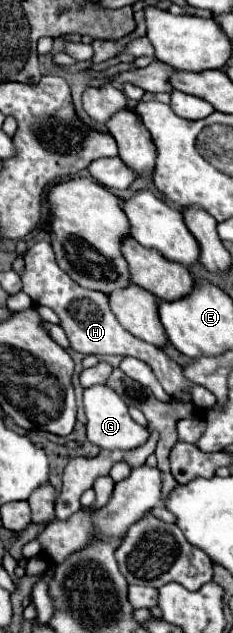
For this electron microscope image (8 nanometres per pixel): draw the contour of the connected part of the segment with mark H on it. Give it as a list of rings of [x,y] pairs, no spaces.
[[[39,241],[27,251],[25,269],[21,273],[21,291],[27,293],[35,305],[47,305],[59,315],[61,327],[65,329],[65,333],[71,341],[71,347],[75,351],[85,353],[85,355],[131,355],[131,357],[137,357],[137,359],[145,361],[147,365],[151,365],[151,369],[157,375],[161,387],[169,395],[173,395],[181,389],[187,389],[193,403],[199,408],[209,409],[216,403],[216,397],[210,391],[187,383],[187,379],[181,373],[181,367],[171,357],[167,357],[161,347],[155,347],[155,345],[151,345],[143,339],[133,337],[129,331],[125,331],[119,325],[119,321],[115,319],[115,315],[111,313],[111,309],[107,305],[107,297],[103,293],[77,285],[57,265],[53,249],[47,241]]]

